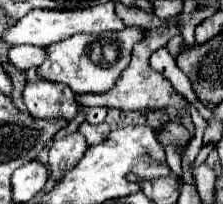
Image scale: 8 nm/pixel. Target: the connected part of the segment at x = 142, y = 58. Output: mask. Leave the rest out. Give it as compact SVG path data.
M178 25L171 27L163 27L163 29L151 29L145 33L145 39L139 41L133 47L133 57L131 57L131 65L121 73L117 85L107 91L107 93L99 93L99 95L77 95L79 105L87 105L87 107L95 107L95 105L105 105L105 107L115 107L115 109L123 109L123 111L139 111L139 109L165 109L165 107L175 107L177 111L187 111L189 101L175 91L175 87L157 71L153 71L149 67L149 55L151 51L157 51L159 47L167 45L167 41L180 34Z

